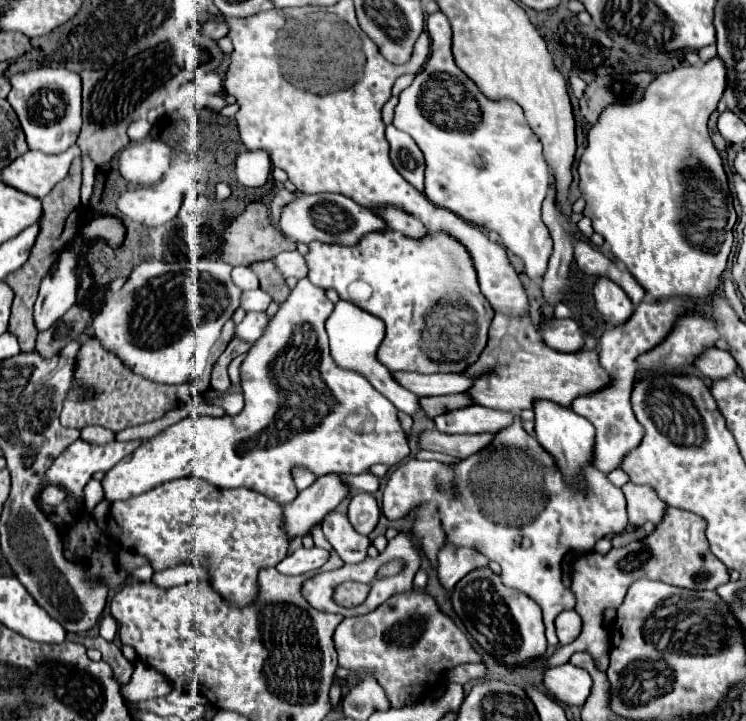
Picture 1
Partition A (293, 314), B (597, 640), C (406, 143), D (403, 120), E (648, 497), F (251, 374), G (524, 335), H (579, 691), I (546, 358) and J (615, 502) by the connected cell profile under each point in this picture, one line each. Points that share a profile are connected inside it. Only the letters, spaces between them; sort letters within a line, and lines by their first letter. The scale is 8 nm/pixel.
A F
B
C
D
E
G I
H
J

